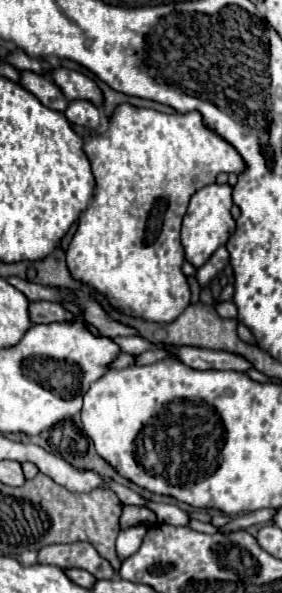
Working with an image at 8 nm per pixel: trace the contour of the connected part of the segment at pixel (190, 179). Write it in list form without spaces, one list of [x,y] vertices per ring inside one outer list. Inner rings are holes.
[[[119,104],[115,108],[115,112],[111,114],[109,118],[109,128],[103,132],[103,134],[93,134],[89,136],[85,142],[83,142],[83,150],[91,162],[91,170],[93,170],[93,176],[97,180],[97,188],[95,188],[95,196],[93,196],[93,202],[89,204],[89,208],[81,214],[79,218],[79,228],[67,248],[67,268],[71,272],[71,276],[75,280],[81,280],[85,282],[89,288],[93,288],[97,294],[101,294],[103,298],[109,300],[111,308],[127,314],[127,316],[133,316],[133,318],[141,318],[141,320],[147,320],[147,322],[159,322],[159,324],[169,324],[173,322],[187,306],[189,306],[189,298],[191,298],[191,292],[189,292],[189,286],[187,286],[187,280],[181,272],[181,264],[185,262],[185,252],[183,252],[183,246],[181,246],[181,240],[179,240],[179,230],[181,230],[181,220],[185,216],[185,210],[187,210],[187,202],[189,198],[193,196],[193,192],[197,192],[199,188],[207,186],[207,184],[213,184],[217,174],[219,172],[235,172],[235,174],[241,174],[245,172],[245,162],[241,160],[241,154],[221,136],[217,136],[209,126],[203,124],[203,118],[199,112],[187,112],[187,114],[163,114],[163,112],[157,112],[157,110],[151,110],[151,108],[135,108],[131,104]]]

